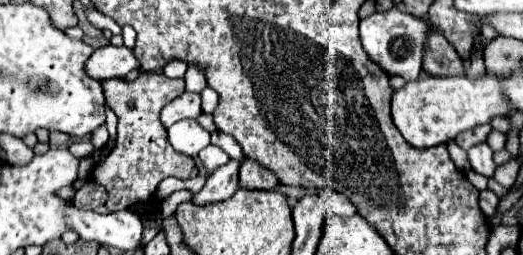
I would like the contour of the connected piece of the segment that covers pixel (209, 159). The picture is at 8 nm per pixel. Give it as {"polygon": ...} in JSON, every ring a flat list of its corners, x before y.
{"polygon":[[209,145,209,147,205,147,205,149,199,153,199,159,203,161,203,165,205,165,209,171,213,171,213,169,225,165,231,157,229,157,223,149,219,149,219,147,215,147,215,145]]}

